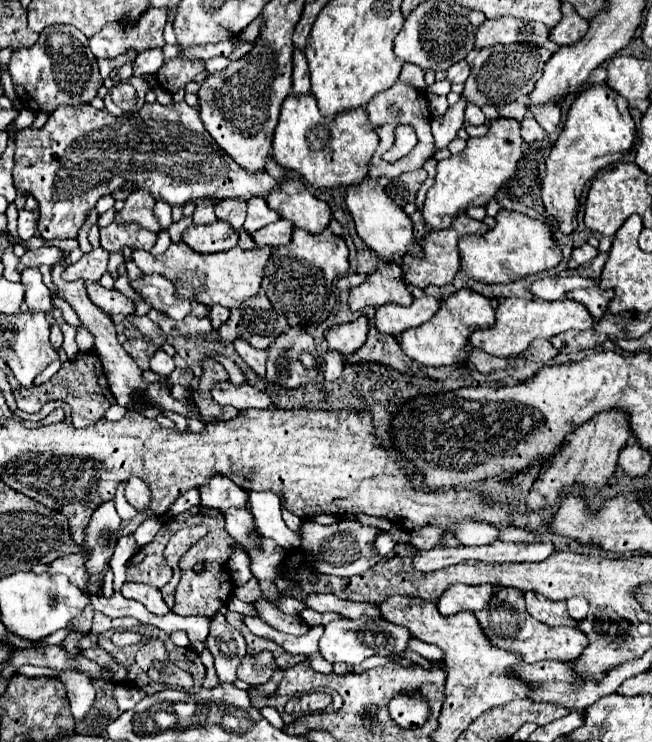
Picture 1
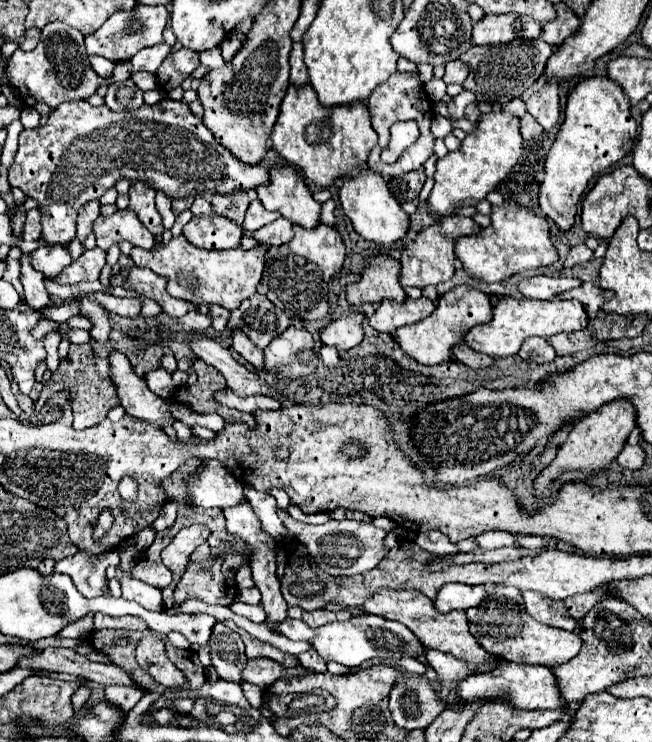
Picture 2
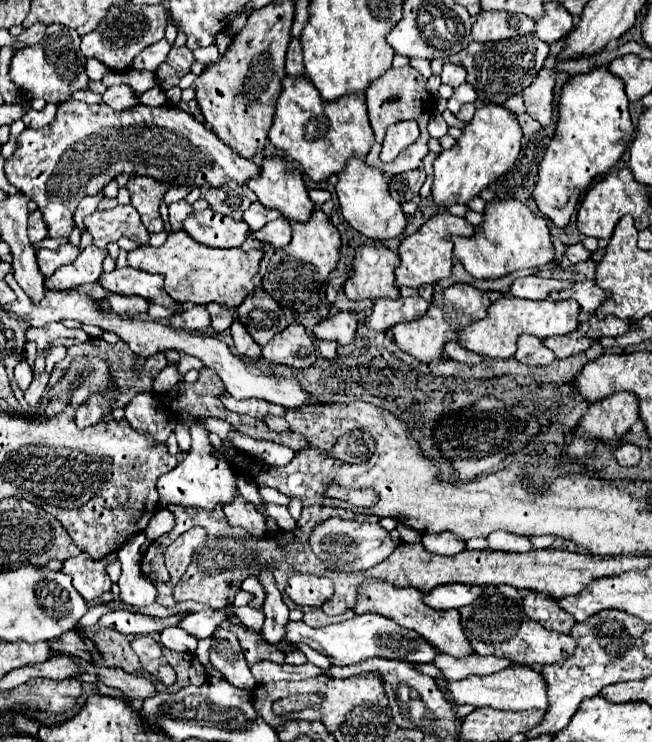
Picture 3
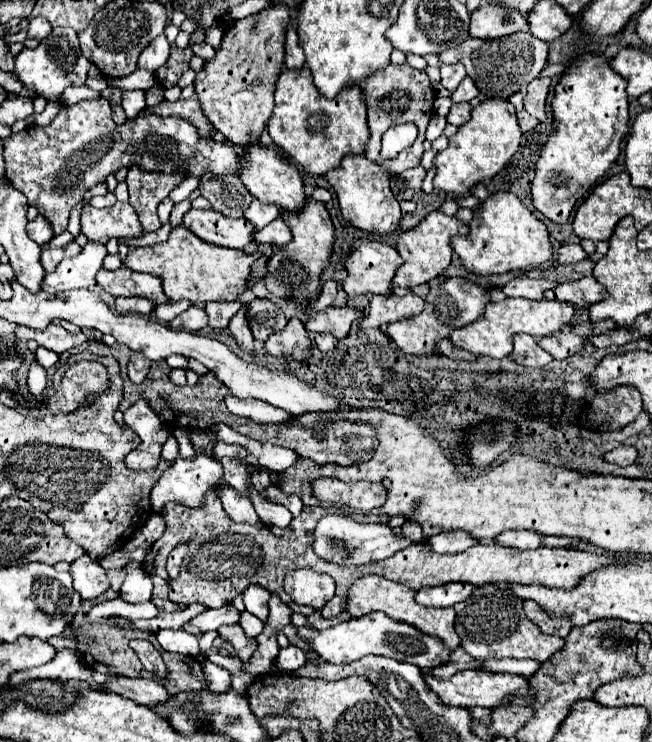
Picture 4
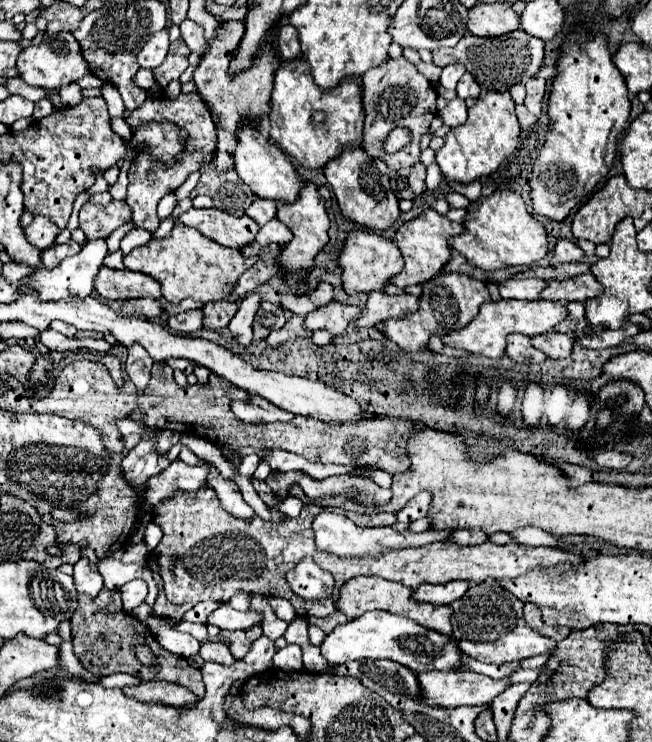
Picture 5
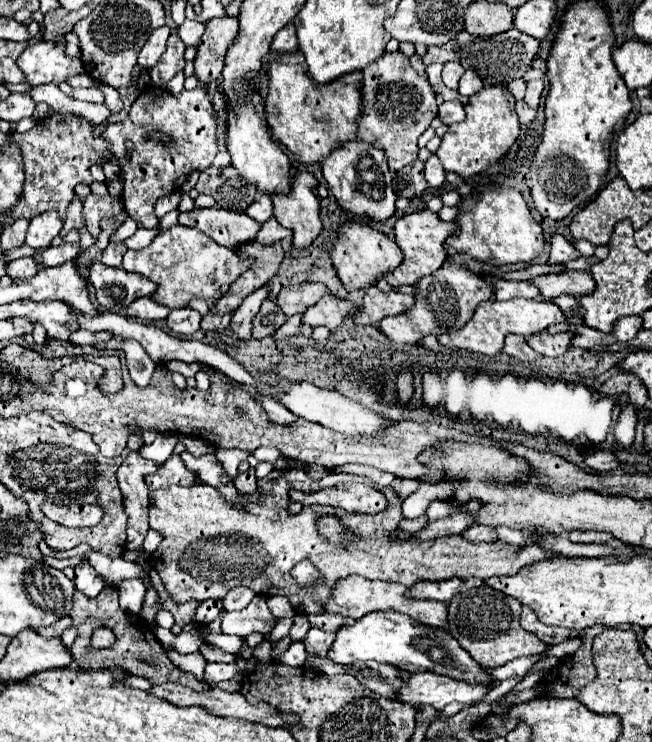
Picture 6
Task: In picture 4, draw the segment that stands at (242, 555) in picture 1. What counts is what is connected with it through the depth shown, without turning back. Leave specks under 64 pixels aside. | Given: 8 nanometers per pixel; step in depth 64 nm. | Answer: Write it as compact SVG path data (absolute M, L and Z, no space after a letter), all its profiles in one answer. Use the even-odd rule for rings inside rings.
M250 584L246 590L244 590L244 604L246 604L246 610L252 612L254 616L258 616L260 620L266 622L266 616L268 616L268 598L270 598L270 592L258 584Z

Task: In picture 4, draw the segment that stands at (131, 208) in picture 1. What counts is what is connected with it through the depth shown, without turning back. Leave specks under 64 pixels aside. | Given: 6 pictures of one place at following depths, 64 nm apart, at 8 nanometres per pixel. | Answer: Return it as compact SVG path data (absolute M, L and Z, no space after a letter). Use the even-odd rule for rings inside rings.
M130 168L126 176L130 204L136 208L140 216L140 224L144 232L158 230L160 218L156 214L158 204L176 188L184 176L164 176L162 172L140 172L140 168Z

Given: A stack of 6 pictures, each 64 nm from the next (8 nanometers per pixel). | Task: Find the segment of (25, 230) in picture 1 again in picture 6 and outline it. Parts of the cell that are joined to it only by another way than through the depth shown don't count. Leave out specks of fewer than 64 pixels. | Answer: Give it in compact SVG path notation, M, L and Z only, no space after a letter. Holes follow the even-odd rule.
M44 212L30 220L26 244L32 246L34 250L44 250L52 246L52 240L60 234L60 230L62 230L62 222L58 220L56 212Z

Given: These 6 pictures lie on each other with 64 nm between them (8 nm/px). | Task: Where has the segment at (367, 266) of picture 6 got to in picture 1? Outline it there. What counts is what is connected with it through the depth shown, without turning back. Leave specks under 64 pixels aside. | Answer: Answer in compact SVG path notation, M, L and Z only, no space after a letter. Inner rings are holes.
M392 262L380 266L376 272L368 276L364 284L350 290L348 306L350 310L364 310L366 306L382 306L382 304L400 304L408 306L414 302L404 278L402 268Z

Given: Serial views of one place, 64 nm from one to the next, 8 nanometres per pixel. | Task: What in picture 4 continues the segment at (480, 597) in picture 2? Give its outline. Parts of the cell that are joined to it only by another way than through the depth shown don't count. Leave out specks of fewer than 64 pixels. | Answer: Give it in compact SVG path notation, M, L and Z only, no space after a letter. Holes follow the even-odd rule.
M460 582L436 586L436 588L422 588L416 594L416 602L422 606L432 606L432 608L450 608L458 602L468 600L474 588L476 588L474 584L460 584Z

